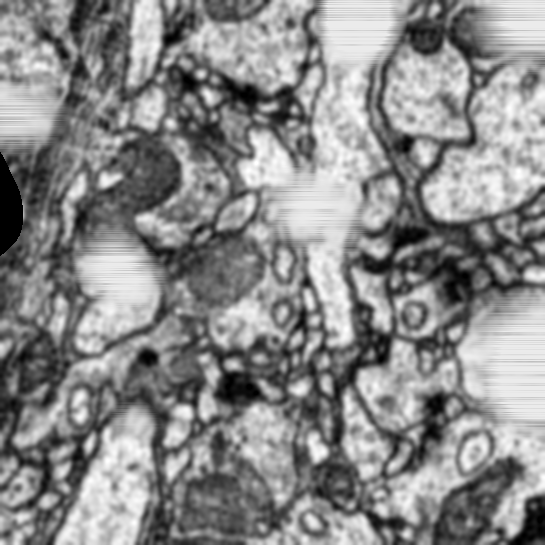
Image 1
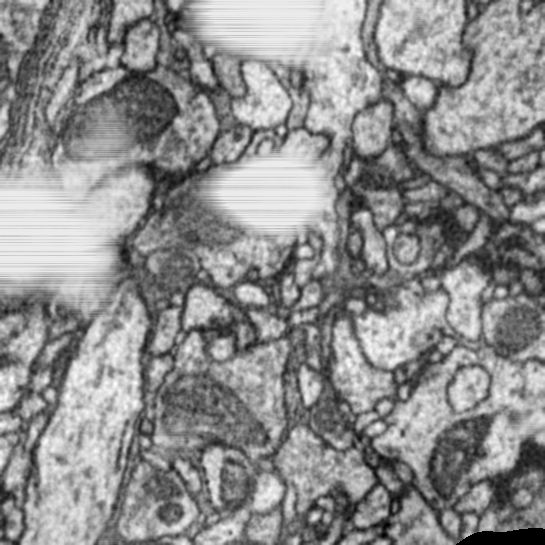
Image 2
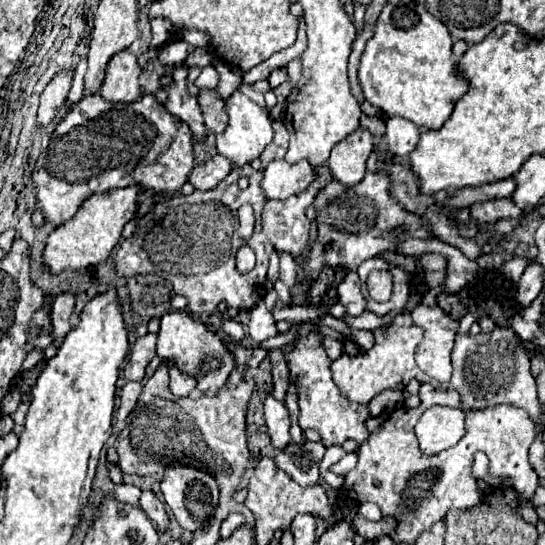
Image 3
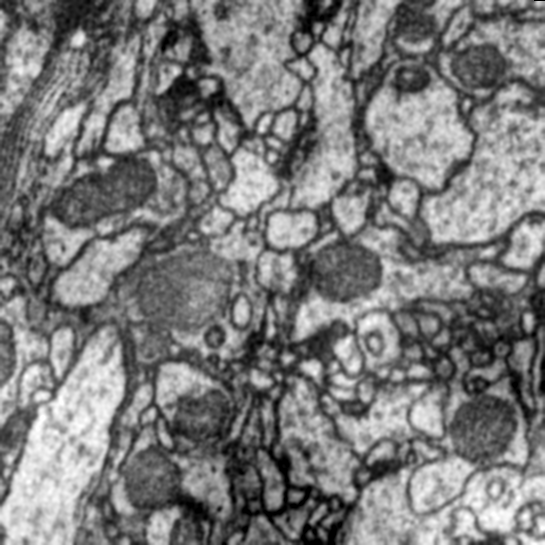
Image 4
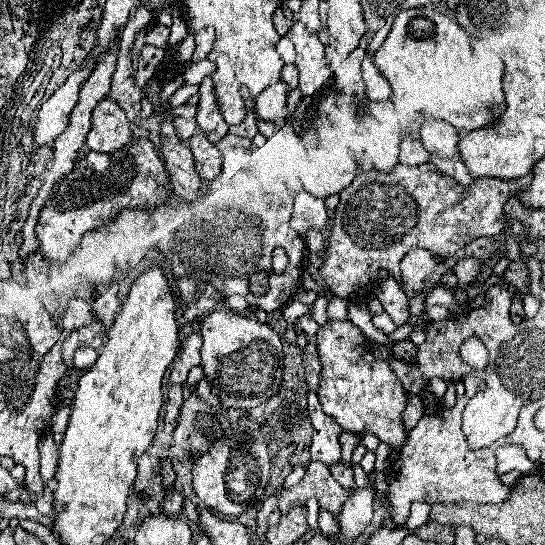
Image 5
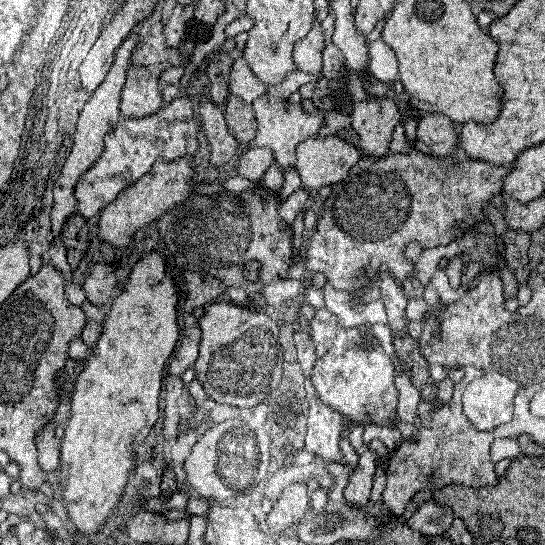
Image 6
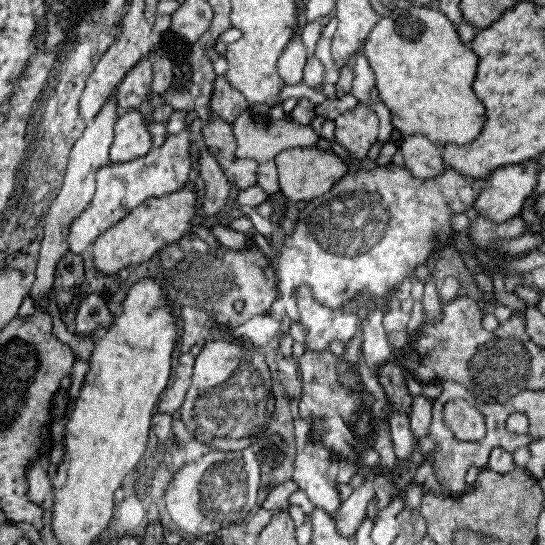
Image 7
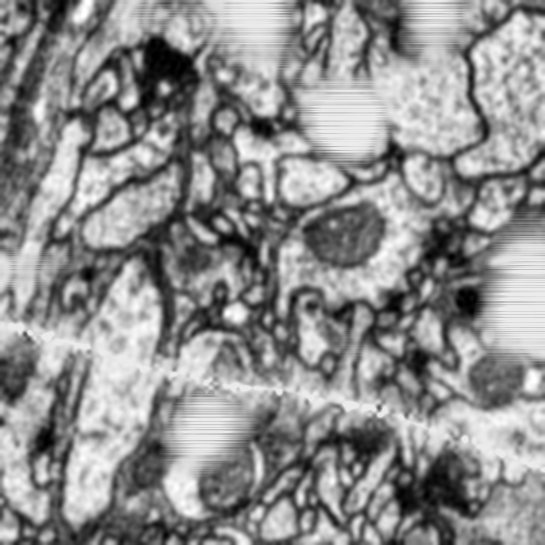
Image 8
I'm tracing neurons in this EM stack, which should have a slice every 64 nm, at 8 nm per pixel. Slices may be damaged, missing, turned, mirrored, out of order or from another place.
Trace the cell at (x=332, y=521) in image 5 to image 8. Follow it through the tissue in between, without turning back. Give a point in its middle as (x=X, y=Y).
(x=308, y=519)

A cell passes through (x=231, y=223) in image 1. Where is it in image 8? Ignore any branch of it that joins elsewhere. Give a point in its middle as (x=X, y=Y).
(x=246, y=183)

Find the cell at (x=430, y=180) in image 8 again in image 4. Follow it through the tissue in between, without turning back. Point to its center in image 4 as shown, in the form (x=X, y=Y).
(x=404, y=195)

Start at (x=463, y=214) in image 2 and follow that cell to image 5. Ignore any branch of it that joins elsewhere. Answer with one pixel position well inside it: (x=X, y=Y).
(x=467, y=269)

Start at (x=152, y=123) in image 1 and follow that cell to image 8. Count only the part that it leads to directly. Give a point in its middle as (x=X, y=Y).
(x=113, y=130)

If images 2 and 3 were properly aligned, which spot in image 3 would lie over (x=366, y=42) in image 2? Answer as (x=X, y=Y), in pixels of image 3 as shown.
(x=349, y=78)

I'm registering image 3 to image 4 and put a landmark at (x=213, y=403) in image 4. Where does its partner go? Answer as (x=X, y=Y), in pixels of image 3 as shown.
(x=219, y=353)

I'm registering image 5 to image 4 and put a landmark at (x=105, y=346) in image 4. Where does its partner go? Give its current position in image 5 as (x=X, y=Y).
(x=147, y=303)

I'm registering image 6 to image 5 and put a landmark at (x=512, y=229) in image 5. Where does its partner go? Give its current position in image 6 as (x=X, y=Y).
(x=506, y=216)

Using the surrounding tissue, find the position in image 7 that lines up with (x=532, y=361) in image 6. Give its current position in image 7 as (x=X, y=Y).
(x=508, y=378)

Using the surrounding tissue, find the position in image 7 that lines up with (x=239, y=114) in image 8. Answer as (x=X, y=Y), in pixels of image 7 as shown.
(x=243, y=104)

